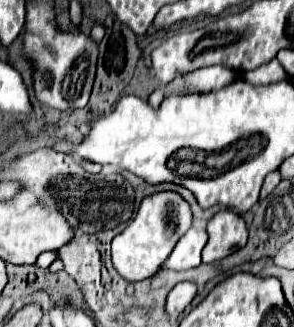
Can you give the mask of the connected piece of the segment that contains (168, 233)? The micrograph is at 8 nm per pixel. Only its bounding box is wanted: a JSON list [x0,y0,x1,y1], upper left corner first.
[112,192,192,282]

